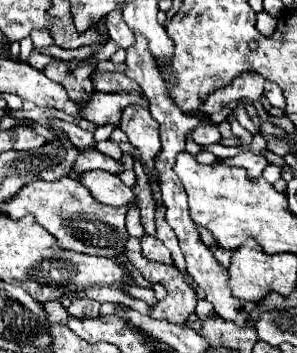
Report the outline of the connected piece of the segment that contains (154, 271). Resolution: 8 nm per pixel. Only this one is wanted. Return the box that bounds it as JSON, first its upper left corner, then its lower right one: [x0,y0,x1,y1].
[125,238,197,324]

